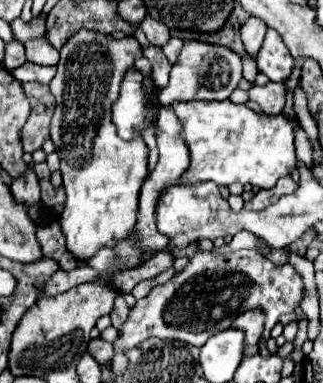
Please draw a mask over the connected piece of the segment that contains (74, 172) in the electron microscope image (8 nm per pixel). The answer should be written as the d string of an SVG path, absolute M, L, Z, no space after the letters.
M81 30L75 32L65 42L65 46L61 46L59 54L61 58L57 62L57 74L49 82L49 88L57 102L55 116L51 120L51 140L55 144L55 152L61 158L63 188L67 194L67 202L61 212L61 228L67 238L67 248L75 256L87 260L99 248L113 248L117 240L123 240L133 230L137 218L139 188L147 176L149 148L139 132L133 132L133 140L119 140L111 122L111 106L119 96L119 84L125 72L135 64L137 58L143 56L143 50L133 36L113 38L111 34Z

